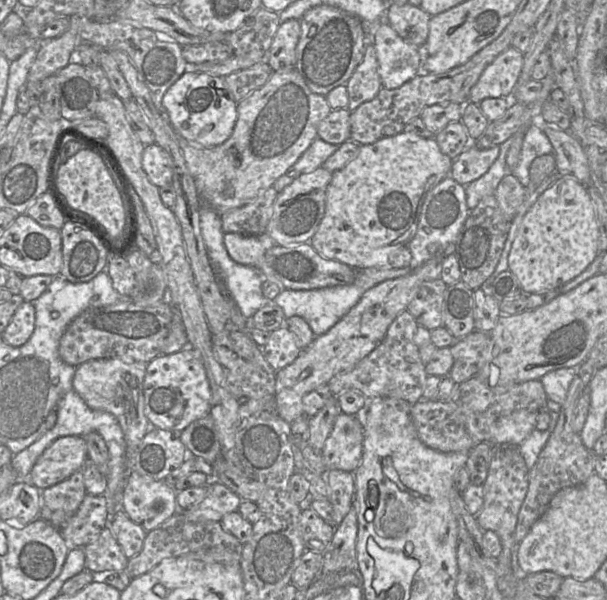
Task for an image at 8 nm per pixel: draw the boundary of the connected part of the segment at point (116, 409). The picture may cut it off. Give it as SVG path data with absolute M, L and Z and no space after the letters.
M95 359L76 367L73 389L94 410L113 414L124 434L126 443L126 479L134 465L136 453L145 434L151 428L145 415L143 383L147 364L144 362L124 362L120 359Z

